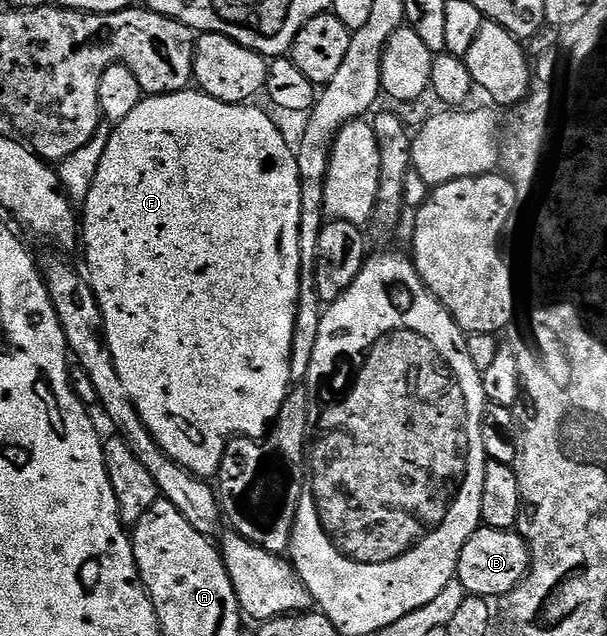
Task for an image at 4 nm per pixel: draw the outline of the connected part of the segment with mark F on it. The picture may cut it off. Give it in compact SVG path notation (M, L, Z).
M198 90L170 92L164 96L147 96L137 106L137 110L132 110L124 120L118 121L110 129L108 145L101 156L100 166L97 167L97 174L93 178L92 189L89 190L87 200L81 204L81 248L83 244L83 252L87 255L85 275L91 288L95 291L95 302L103 315L103 329L107 335L107 348L113 354L113 362L117 366L117 375L121 377L121 383L125 385L125 391L128 392L129 398L133 398L133 406L137 406L137 414L141 414L141 418L145 422L149 434L153 434L157 446L161 446L161 450L165 450L165 454L169 454L169 458L173 458L182 468L189 470L195 476L204 478L211 478L215 471L218 473L224 467L223 455L227 452L227 439L230 436L252 436L255 442L262 441L263 437L271 431L271 425L278 418L281 406L285 402L288 391L293 384L290 376L290 358L291 347L293 346L293 326L295 325L297 302L299 301L299 271L301 270L301 246L299 245L299 231L301 230L301 178L297 170L296 149L292 145L291 148L287 145L287 140L283 137L282 130L261 109L254 108L255 106L251 102L226 104Z

